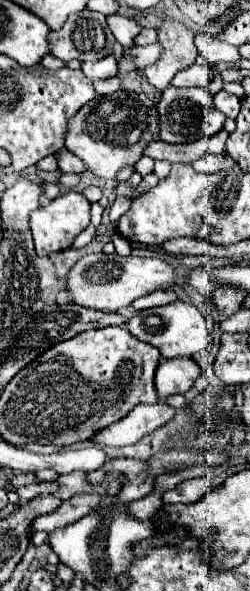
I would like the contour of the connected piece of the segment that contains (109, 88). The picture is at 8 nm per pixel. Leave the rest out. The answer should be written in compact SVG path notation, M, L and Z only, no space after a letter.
M114 76L112 80L96 80L94 82L94 92L100 94L100 96L106 96L106 94L112 94L120 90L120 80Z

